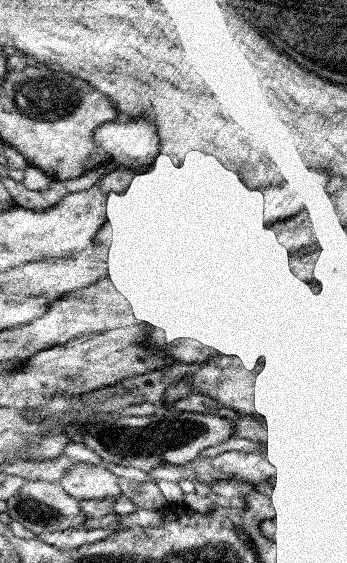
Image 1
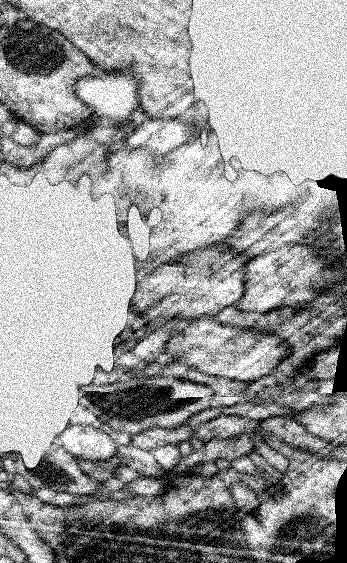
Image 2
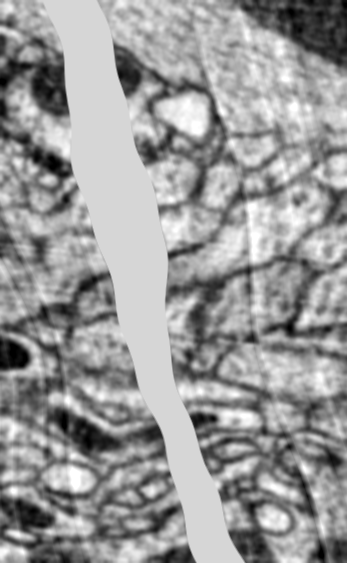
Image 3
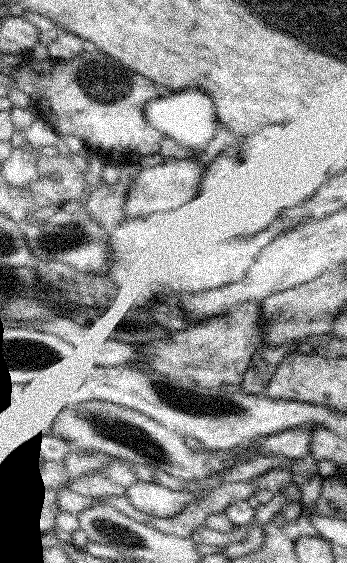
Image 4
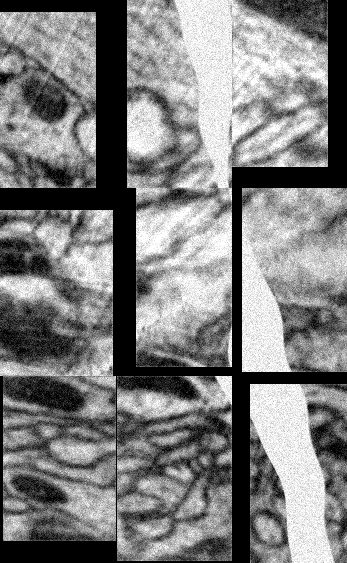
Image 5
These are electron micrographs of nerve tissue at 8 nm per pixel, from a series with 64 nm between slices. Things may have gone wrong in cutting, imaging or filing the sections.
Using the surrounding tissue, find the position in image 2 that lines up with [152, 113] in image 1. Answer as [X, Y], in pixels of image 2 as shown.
[132, 71]

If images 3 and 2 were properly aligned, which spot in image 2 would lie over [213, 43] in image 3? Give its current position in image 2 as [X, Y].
[146, 20]

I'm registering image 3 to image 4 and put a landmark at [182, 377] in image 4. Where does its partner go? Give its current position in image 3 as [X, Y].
[110, 358]

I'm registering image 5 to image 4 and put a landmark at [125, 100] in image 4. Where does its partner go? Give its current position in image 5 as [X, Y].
[62, 119]

